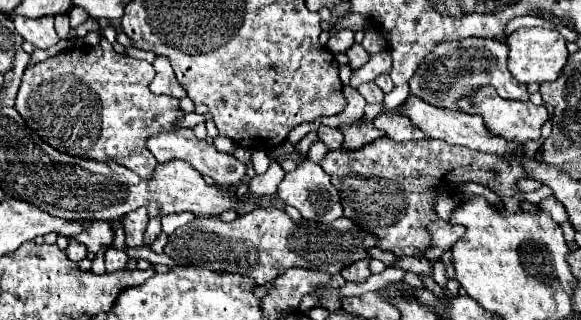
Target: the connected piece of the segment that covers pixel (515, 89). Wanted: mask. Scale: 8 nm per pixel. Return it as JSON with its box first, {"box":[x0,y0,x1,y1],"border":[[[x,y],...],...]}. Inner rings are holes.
{"box":[410,38,528,108],"border":[[[464,38],[454,44],[438,44],[434,54],[428,54],[416,74],[410,78],[410,92],[432,106],[440,108],[456,108],[456,98],[470,92],[474,86],[494,86],[502,98],[508,100],[528,100],[526,86],[512,78],[508,66],[508,46],[486,40],[486,38]],[[434,82],[434,84],[432,84]]]}

